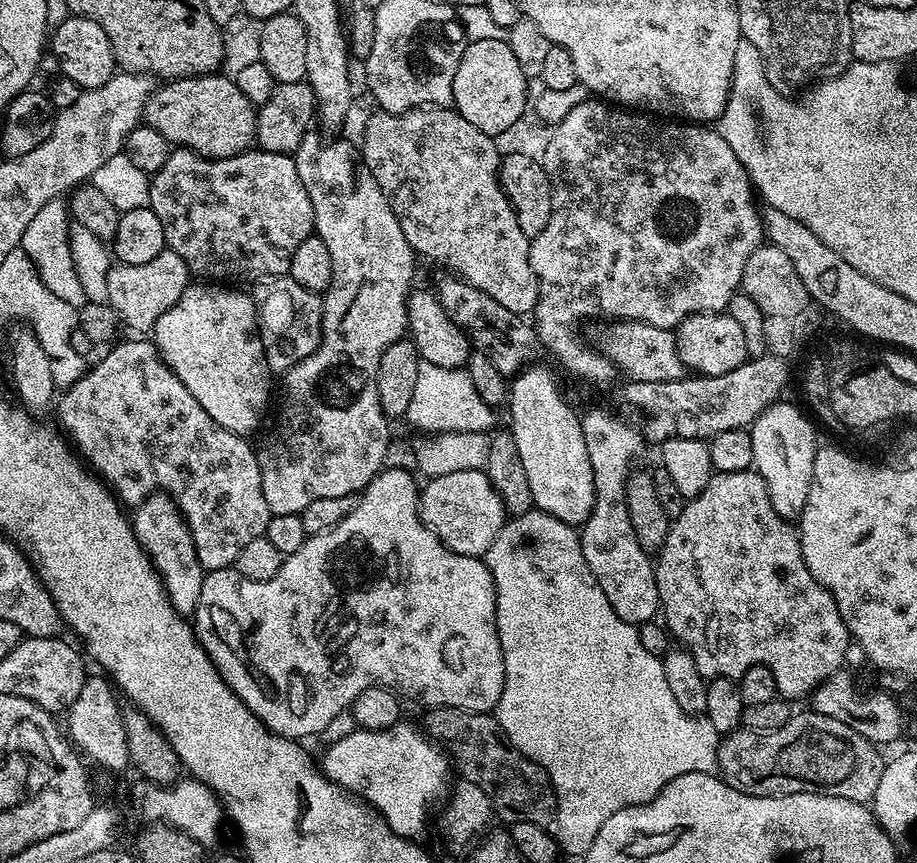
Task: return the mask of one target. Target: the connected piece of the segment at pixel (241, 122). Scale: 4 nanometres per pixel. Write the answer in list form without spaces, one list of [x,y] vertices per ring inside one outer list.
[[[220,75],[184,76],[180,80],[161,83],[161,88],[159,85],[146,102],[143,123],[149,128],[158,130],[158,134],[162,134],[162,138],[166,138],[169,145],[188,148],[208,160],[221,160],[249,151],[256,144],[257,105],[252,104],[250,98],[242,94],[242,90],[238,90],[236,81],[231,75]]]

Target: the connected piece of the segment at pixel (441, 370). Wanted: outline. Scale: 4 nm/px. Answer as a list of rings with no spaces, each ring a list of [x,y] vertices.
[[[421,360],[414,395],[406,415],[407,422],[422,430],[421,433],[483,432],[486,434],[497,427],[496,415],[495,409],[483,402],[467,369],[440,367]]]

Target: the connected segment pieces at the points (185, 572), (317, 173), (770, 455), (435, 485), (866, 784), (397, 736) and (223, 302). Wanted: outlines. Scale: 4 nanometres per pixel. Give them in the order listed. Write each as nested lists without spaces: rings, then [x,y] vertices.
[[[162,491],[154,492],[135,507],[131,521],[140,545],[147,550],[152,565],[164,580],[164,589],[172,599],[172,605],[181,616],[191,617],[200,601],[206,569],[198,562],[194,538],[175,500]]]
[[[309,130],[306,138],[302,138],[302,146],[298,146],[298,150],[294,153],[294,159],[298,166],[298,178],[302,178],[302,186],[306,186],[306,194],[310,194],[310,202],[314,206],[315,235],[320,236],[322,242],[326,242],[326,247],[330,249],[330,262],[334,265],[334,272],[328,291],[322,296],[324,336],[320,339],[318,350],[302,358],[302,362],[298,362],[298,366],[294,366],[289,372],[283,373],[284,401],[280,404],[276,425],[269,430],[268,437],[256,448],[258,466],[262,474],[262,494],[266,494],[266,506],[270,506],[273,516],[302,513],[306,510],[306,506],[310,506],[310,502],[318,502],[318,498],[342,498],[363,493],[365,486],[385,467],[387,446],[390,441],[390,433],[388,434],[390,420],[384,415],[378,396],[379,360],[392,343],[408,332],[408,295],[414,290],[412,279],[416,276],[416,263],[418,263],[416,251],[412,249],[410,242],[406,242],[406,234],[402,234],[402,226],[398,226],[398,218],[386,194],[382,194],[382,186],[374,182],[374,174],[370,174],[361,149],[357,145],[355,148],[348,140],[327,140],[326,137],[319,136],[316,130]]]
[[[772,404],[750,426],[754,458],[754,471],[766,482],[770,502],[782,519],[795,521],[806,506],[806,494],[810,494],[810,482],[814,474],[814,458],[818,441],[817,425],[807,420],[792,404]]]
[[[458,470],[458,474],[431,477],[420,492],[420,516],[441,544],[451,552],[483,557],[504,529],[504,503],[483,470]]]
[[[811,710],[797,711],[782,726],[773,732],[751,732],[741,727],[729,732],[721,739],[716,764],[719,775],[734,790],[742,790],[751,796],[785,796],[799,792],[817,792],[838,798],[850,798],[859,804],[868,804],[874,790],[878,790],[878,778],[882,778],[885,757],[880,757],[881,749],[872,744],[858,730]]]
[[[407,722],[395,724],[393,728],[386,730],[366,730],[357,727],[354,734],[346,734],[346,738],[327,745],[323,750],[325,752],[324,760],[322,759],[322,771],[335,784],[342,785],[348,792],[355,792],[361,800],[371,804],[400,836],[420,838],[424,827],[428,824],[428,808],[434,807],[436,803],[439,805],[450,788],[450,783],[448,784],[449,753],[433,740],[423,727],[415,728]]]
[[[192,282],[188,289],[158,318],[154,329],[154,343],[160,352],[160,359],[172,369],[182,386],[198,398],[198,402],[222,426],[231,432],[249,434],[260,424],[264,411],[268,408],[268,391],[272,388],[273,377],[264,360],[264,347],[260,337],[260,323],[256,317],[256,304],[247,291],[239,292],[239,287],[225,286],[220,282]]]

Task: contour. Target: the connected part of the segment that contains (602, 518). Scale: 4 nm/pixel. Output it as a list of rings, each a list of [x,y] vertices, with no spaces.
[[[592,408],[580,416],[582,434],[586,438],[586,454],[590,454],[590,470],[594,470],[594,510],[590,518],[579,529],[582,554],[586,558],[586,566],[590,566],[590,574],[602,586],[602,594],[606,594],[606,602],[614,606],[614,614],[622,618],[622,622],[630,622],[637,626],[648,621],[655,621],[660,612],[660,599],[656,585],[656,569],[654,560],[638,542],[634,534],[634,526],[630,526],[630,510],[626,506],[626,486],[628,478],[634,471],[636,459],[640,451],[646,447],[646,441],[639,427],[627,424],[620,416],[607,412],[604,408]]]

